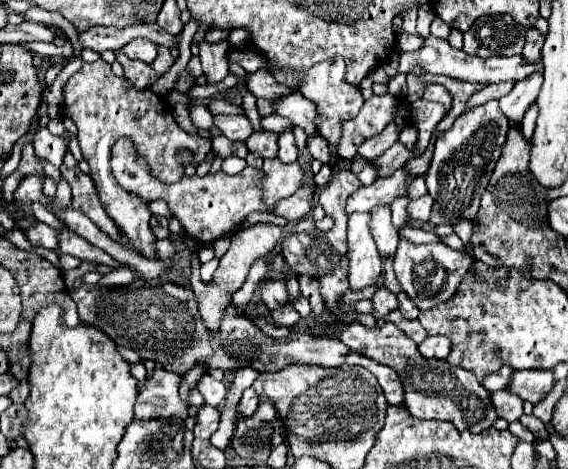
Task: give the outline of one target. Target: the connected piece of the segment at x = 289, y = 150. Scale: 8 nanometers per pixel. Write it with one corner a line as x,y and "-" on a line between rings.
287,129
279,135
279,157
283,157
283,161
295,161
299,157
299,149
295,145
293,129

